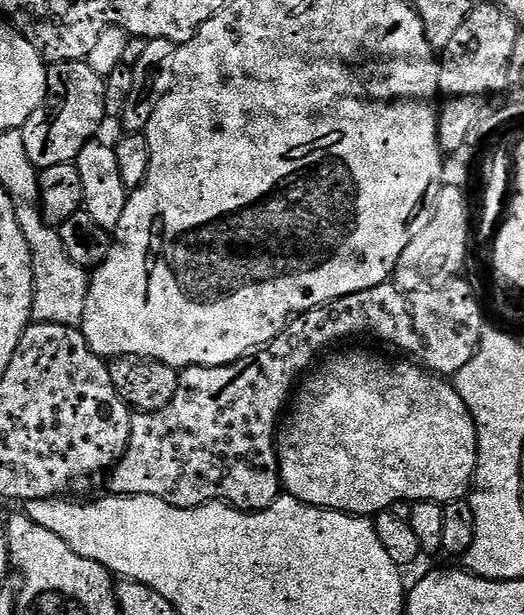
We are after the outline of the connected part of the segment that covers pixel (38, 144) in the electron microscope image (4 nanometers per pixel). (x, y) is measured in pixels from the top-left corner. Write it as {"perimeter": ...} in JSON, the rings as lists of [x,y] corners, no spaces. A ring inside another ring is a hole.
{"perimeter":[[[87,60],[83,61],[57,61],[48,70],[48,95],[47,108],[52,108],[52,117],[48,117],[47,108],[41,107],[30,115],[28,122],[22,130],[26,143],[26,155],[30,155],[30,163],[38,167],[53,165],[54,163],[75,162],[76,156],[86,147],[89,139],[95,138],[100,129],[100,124],[106,121],[104,114],[104,89],[105,78],[90,67]]]}

